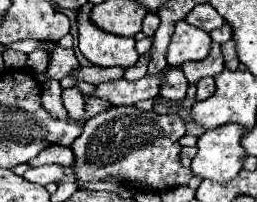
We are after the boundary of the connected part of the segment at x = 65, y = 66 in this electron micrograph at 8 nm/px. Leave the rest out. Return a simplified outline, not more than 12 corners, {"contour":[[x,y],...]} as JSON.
{"contour":[[56,45],[46,73],[36,79],[44,85],[60,81],[78,65],[74,51]]}

